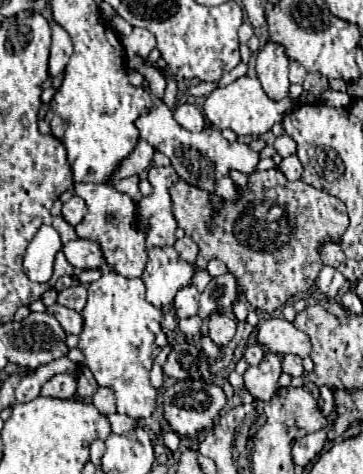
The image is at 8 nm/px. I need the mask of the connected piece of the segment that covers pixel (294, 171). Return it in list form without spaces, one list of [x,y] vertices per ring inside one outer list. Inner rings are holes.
[[[288,156],[288,158],[284,158],[284,160],[280,162],[278,168],[282,170],[282,174],[284,174],[290,182],[302,178],[302,164],[300,164],[300,160],[298,160],[296,156]]]

